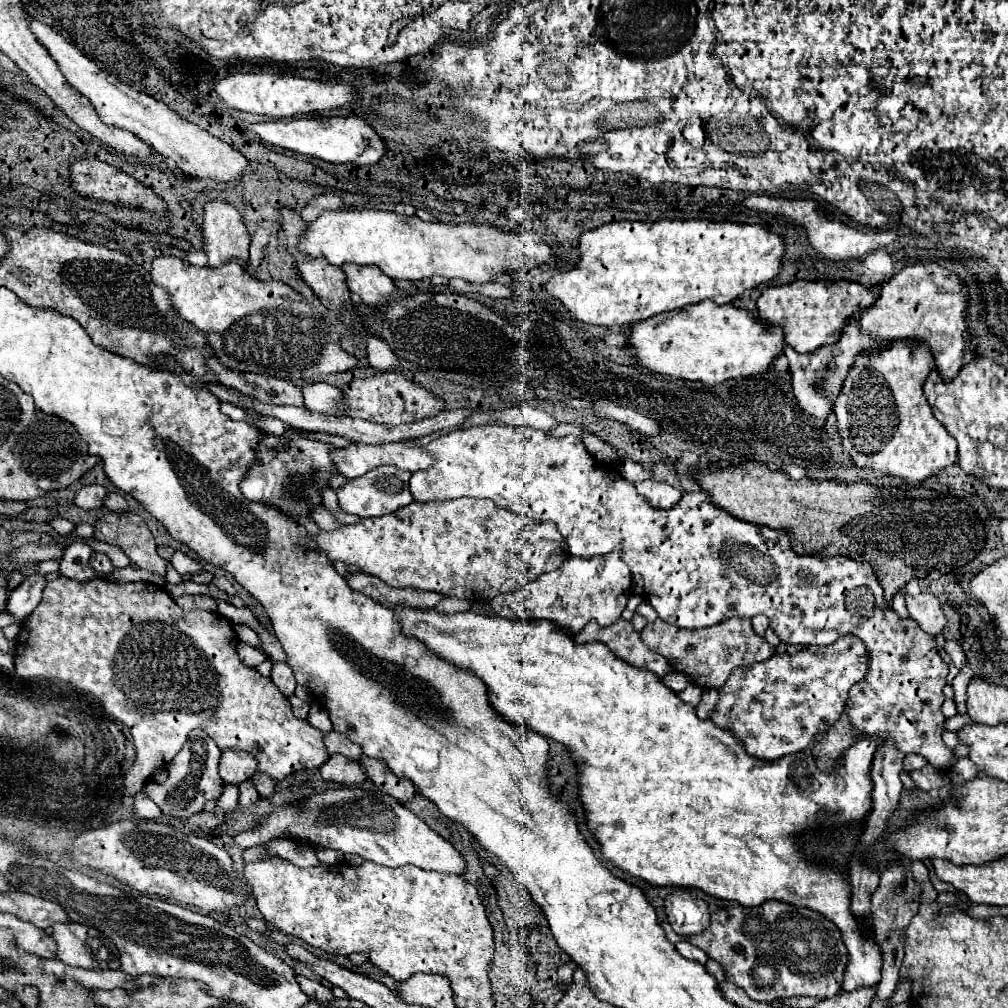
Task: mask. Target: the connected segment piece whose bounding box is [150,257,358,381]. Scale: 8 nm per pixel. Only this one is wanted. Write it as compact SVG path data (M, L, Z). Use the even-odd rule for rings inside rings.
M156 257L150 277L164 287L180 319L202 331L218 361L230 369L292 381L320 381L330 373L348 371L358 365L340 349L340 335L352 335L332 311L316 297L306 299L282 281L262 283L250 277L238 263L222 267L194 267L178 257Z

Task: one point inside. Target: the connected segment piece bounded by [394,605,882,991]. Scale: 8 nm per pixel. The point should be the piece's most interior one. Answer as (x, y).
(671, 799)

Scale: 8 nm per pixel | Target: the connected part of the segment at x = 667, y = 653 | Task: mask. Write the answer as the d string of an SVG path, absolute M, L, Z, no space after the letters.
M660 619L654 623L648 623L640 639L650 647L652 651L664 655L670 663L670 667L678 673L684 673L690 677L696 685L702 685L704 689L720 689L722 683L728 679L728 675L738 667L752 667L758 661L768 659L774 649L766 643L766 639L760 639L752 631L752 623L748 619L728 619L728 623L718 623L716 627L690 631L690 629L678 629L672 627Z

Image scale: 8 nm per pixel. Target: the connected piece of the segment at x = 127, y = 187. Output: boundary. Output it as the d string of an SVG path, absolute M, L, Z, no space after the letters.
M82 159L82 161L76 161L72 165L72 187L84 195L84 197L90 197L90 199L102 199L102 201L118 201L118 203L124 203L124 205L132 205L132 207L144 207L148 211L160 211L164 213L166 211L166 205L164 201L152 193L152 189L148 187L142 187L136 179L132 179L130 175L122 173L120 169L108 165L108 163L102 163L98 159Z

